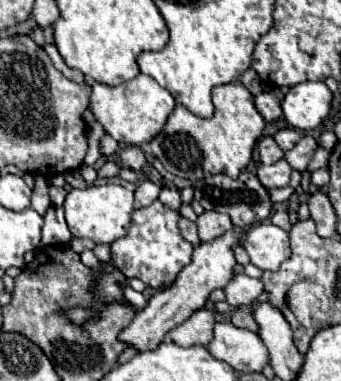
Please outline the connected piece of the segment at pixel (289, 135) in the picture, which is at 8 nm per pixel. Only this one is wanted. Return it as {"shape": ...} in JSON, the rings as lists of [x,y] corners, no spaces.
{"shape":[[[291,127],[281,129],[281,131],[275,133],[275,141],[277,141],[277,145],[279,145],[283,151],[293,149],[293,145],[297,145],[299,139],[301,139],[301,133],[297,133],[297,131],[291,129]]]}

